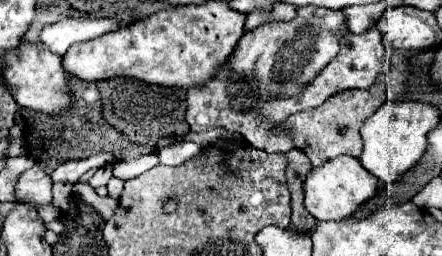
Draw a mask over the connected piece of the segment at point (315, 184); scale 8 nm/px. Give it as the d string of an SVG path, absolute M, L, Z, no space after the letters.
M337 156L323 166L313 168L305 180L305 208L315 220L345 220L353 216L365 202L369 202L379 188L377 176L367 172L357 158Z

